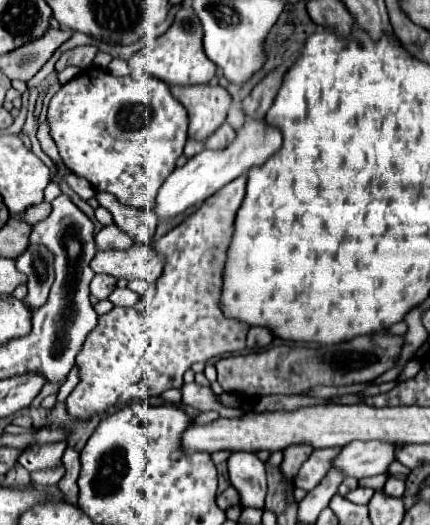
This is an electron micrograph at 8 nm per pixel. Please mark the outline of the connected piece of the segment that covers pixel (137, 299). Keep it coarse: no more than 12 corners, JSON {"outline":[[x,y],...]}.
{"outline":[[234,179],[168,235],[143,294],[116,287],[86,337],[74,421],[182,387],[246,349],[222,273]]}

